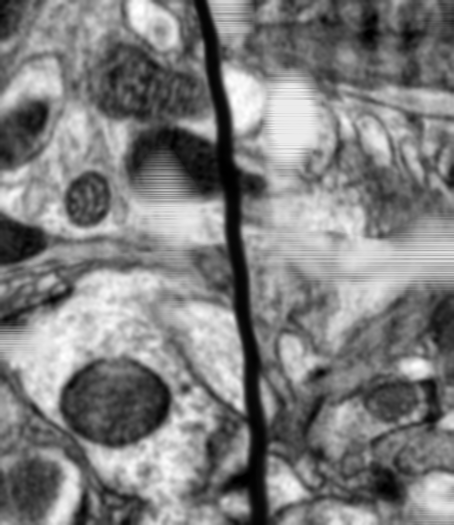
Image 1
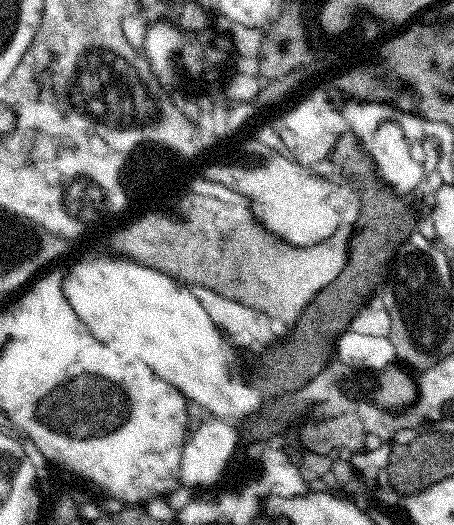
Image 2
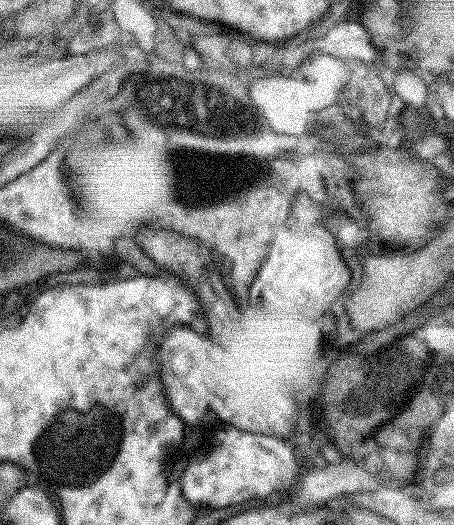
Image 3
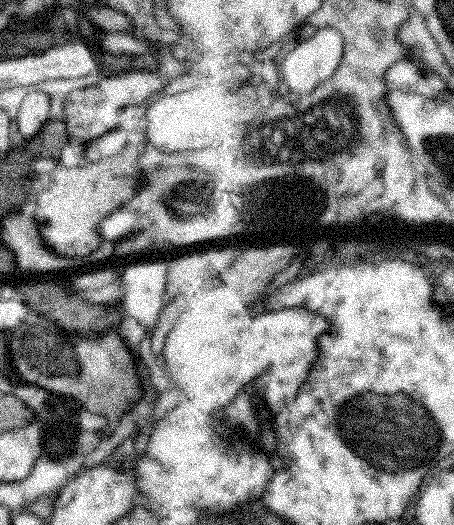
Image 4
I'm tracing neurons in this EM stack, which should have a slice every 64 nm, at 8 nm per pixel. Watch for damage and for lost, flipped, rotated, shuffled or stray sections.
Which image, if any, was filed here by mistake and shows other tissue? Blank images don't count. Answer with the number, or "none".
none

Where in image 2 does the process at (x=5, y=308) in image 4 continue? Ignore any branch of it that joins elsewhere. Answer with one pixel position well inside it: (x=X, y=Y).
(x=353, y=349)

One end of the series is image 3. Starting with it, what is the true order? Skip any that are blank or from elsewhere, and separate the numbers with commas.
3, 4, 1, 2

